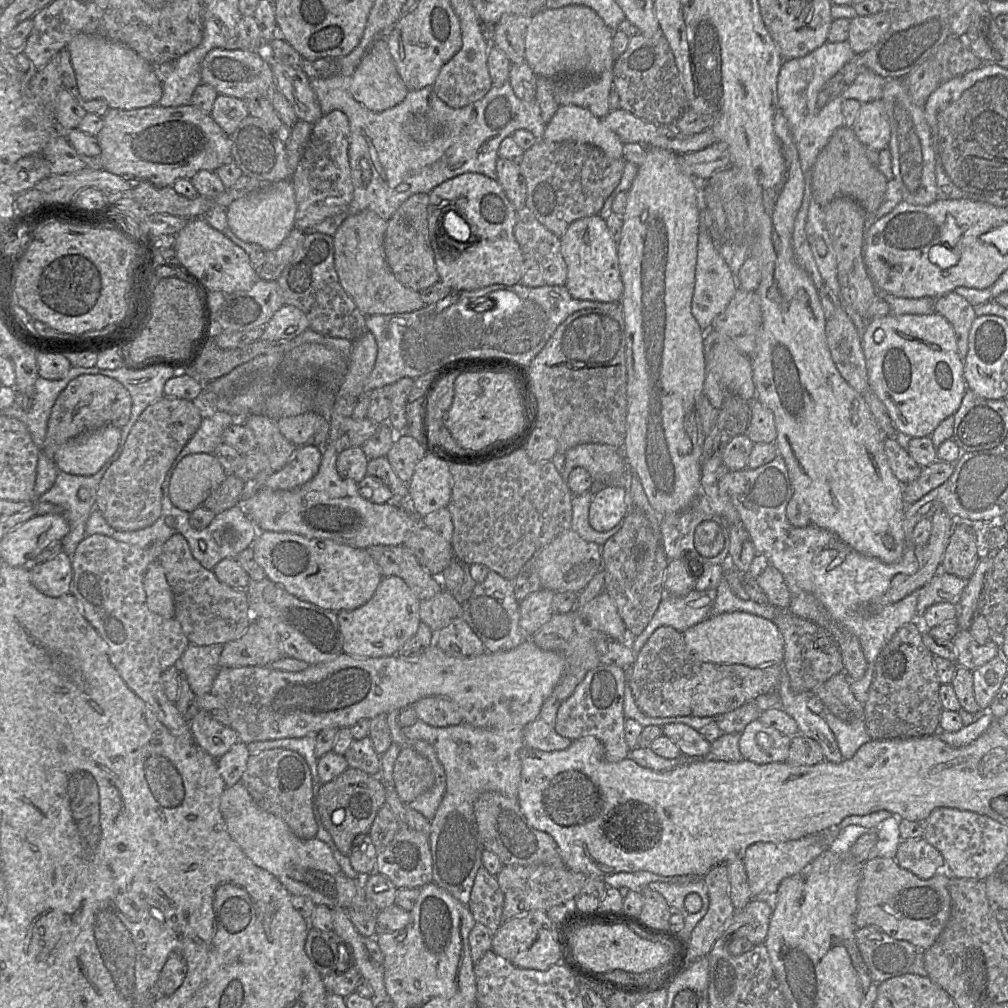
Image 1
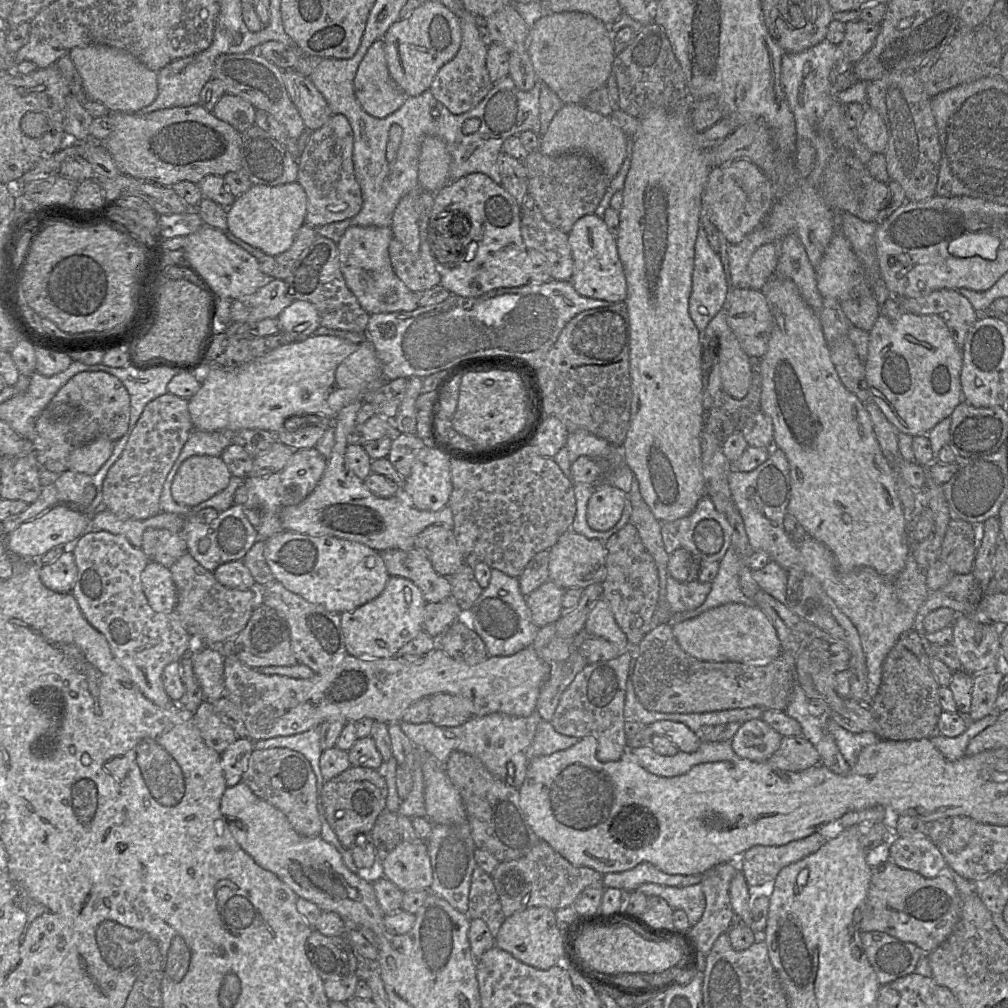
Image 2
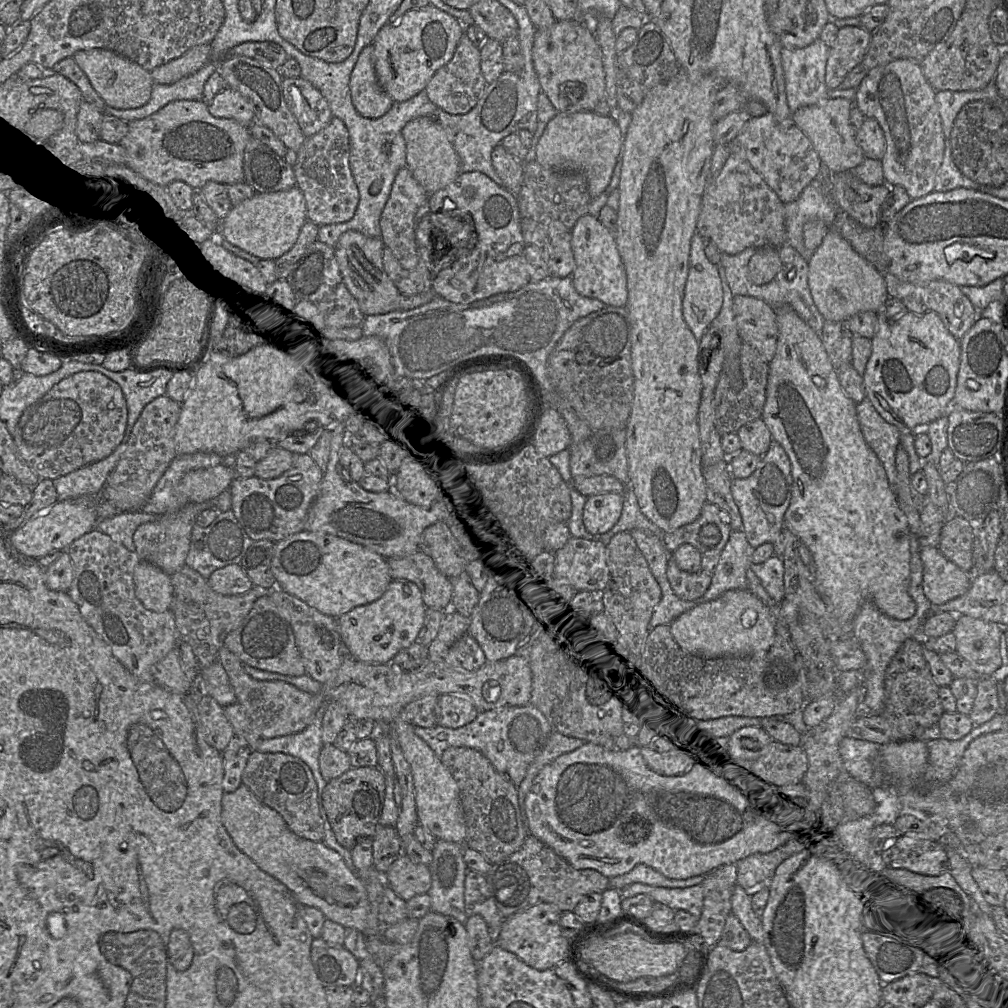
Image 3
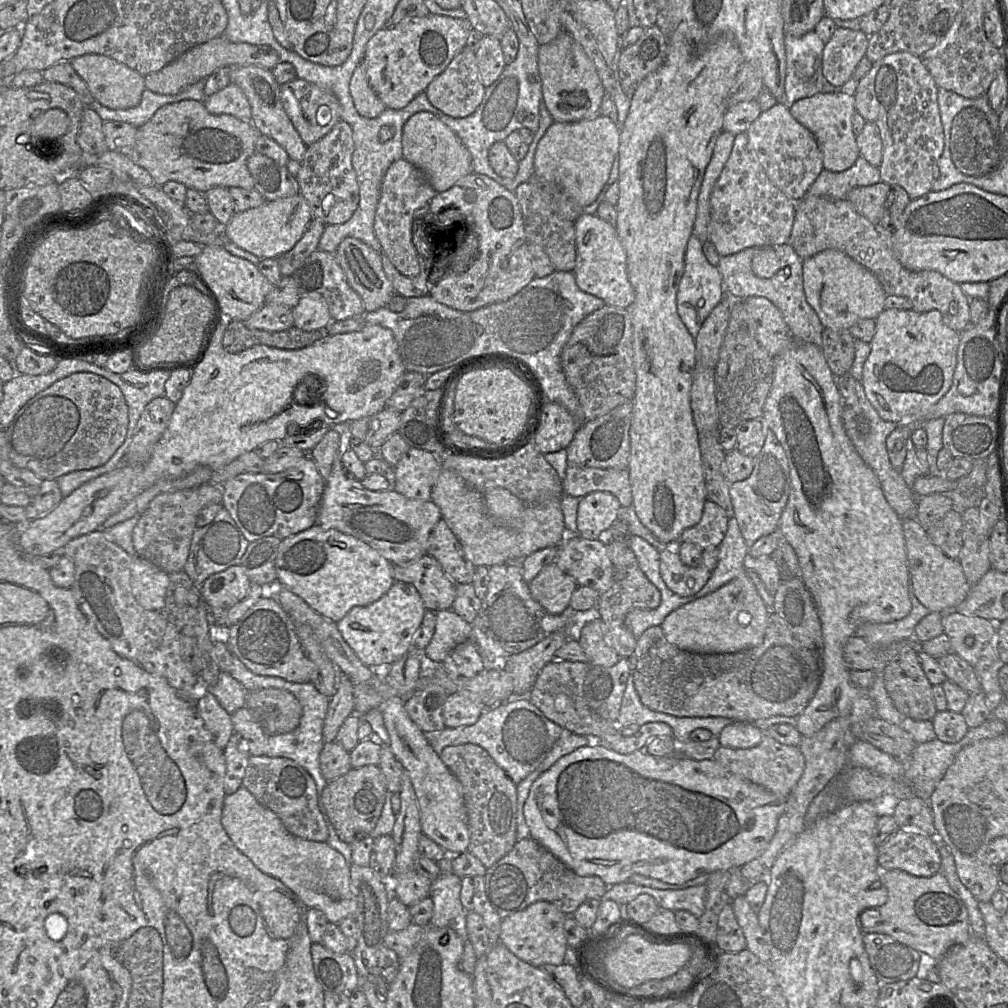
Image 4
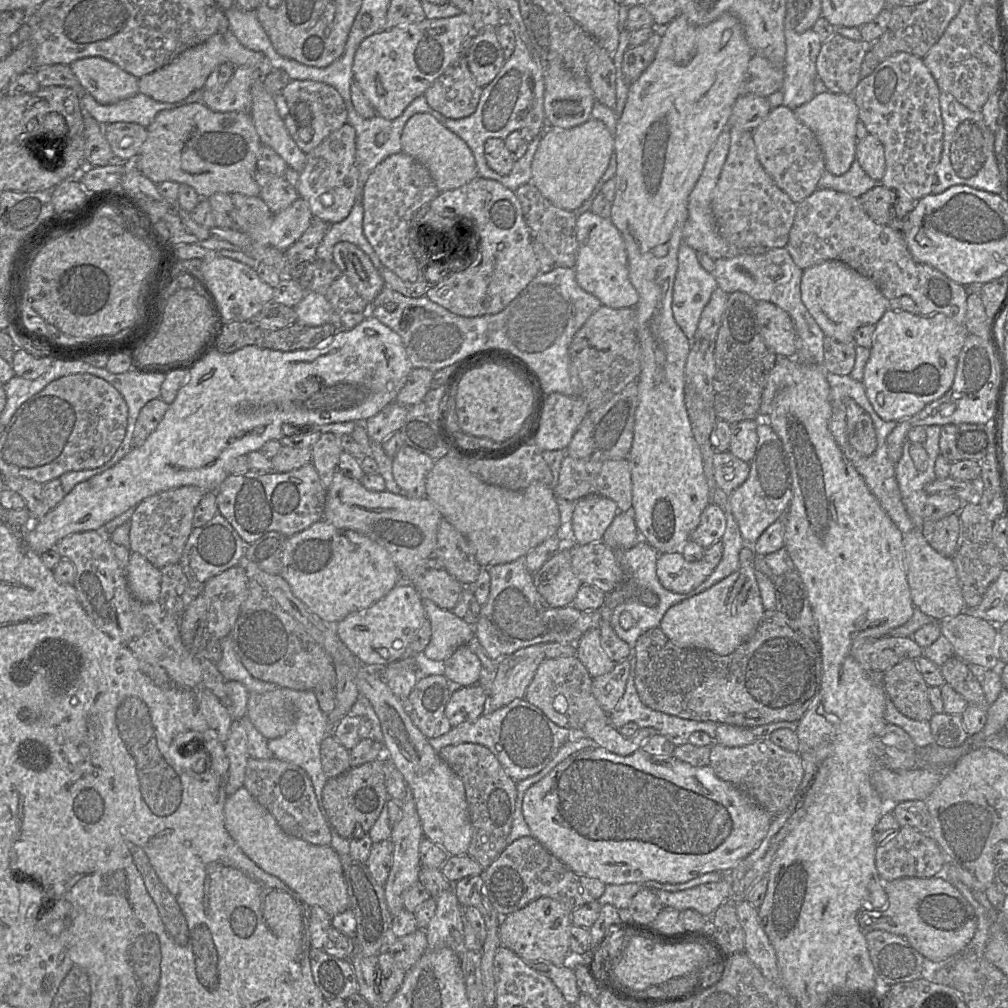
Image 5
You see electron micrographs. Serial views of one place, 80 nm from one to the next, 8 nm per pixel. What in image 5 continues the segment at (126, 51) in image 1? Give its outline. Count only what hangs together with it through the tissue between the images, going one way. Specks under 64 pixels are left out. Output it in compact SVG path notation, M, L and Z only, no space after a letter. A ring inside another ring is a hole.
M102 57L80 58L70 67L85 92L101 104L113 104L139 93L139 78Z

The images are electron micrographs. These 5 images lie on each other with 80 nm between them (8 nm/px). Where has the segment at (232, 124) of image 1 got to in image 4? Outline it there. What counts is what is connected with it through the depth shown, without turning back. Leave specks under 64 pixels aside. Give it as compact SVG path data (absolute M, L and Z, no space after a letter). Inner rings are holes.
M232 82L206 97L204 106L214 115L228 114L244 121L251 121L250 103L243 91Z

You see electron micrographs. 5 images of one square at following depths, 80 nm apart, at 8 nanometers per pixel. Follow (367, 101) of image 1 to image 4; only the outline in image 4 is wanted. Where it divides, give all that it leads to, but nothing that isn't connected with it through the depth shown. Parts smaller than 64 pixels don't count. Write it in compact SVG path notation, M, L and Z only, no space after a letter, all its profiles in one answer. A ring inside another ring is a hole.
M363 62L356 67L351 81L350 92L358 113L366 118L376 118L387 108L369 84Z

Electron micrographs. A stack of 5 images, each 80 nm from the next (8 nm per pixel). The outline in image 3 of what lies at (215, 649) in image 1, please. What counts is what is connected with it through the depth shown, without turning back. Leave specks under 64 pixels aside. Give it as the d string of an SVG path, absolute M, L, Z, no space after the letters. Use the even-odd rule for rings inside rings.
M219 660L202 668L202 690L225 707L237 702L228 675Z

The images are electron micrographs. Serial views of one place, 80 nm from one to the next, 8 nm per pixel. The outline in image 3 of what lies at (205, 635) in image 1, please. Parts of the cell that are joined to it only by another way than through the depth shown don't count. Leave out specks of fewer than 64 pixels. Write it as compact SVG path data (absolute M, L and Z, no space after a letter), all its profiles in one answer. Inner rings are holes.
M188 565L183 566L179 571L171 575L171 582L174 589L174 596L184 601L198 603L202 606L210 624L212 640L215 646L222 646L225 636L240 625L250 612L255 601L261 596L268 595L267 589L255 586L248 592L240 595L219 594L209 586L207 579Z

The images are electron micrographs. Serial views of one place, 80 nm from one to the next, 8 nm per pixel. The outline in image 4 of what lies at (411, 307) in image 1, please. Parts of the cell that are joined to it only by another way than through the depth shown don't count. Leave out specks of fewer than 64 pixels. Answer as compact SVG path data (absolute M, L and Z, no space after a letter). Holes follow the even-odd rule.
M353 237L344 238L335 251L335 257L340 265L348 285L361 298L366 312L386 307L395 291L382 268L382 252L377 252L364 242Z

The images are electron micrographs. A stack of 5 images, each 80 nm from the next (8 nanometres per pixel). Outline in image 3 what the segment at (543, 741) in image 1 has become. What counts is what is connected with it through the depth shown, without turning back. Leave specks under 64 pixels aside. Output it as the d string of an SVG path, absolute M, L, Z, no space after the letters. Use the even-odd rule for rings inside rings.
M553 729L543 749L531 763L524 779L517 787L520 813L523 822L526 823L526 826L527 816L525 811L524 800L527 793L531 789L534 778L544 768L544 766L554 761L560 755L576 750L577 748L581 747L584 743L585 742L581 739L565 736Z

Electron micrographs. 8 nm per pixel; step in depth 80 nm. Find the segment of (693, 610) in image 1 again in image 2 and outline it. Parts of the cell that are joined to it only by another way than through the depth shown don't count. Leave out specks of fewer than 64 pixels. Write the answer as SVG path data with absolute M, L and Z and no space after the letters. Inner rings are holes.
M667 576L666 600L672 614L693 610L704 603L711 590L710 582L678 582Z

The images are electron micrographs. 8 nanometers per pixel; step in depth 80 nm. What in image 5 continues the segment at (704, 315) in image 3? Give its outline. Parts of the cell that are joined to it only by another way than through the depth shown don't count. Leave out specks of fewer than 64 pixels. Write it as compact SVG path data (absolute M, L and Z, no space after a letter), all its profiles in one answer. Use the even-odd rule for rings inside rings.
M680 245L677 260L672 313L683 333L693 341L701 313L718 285L713 273L702 268L697 252L688 245Z

